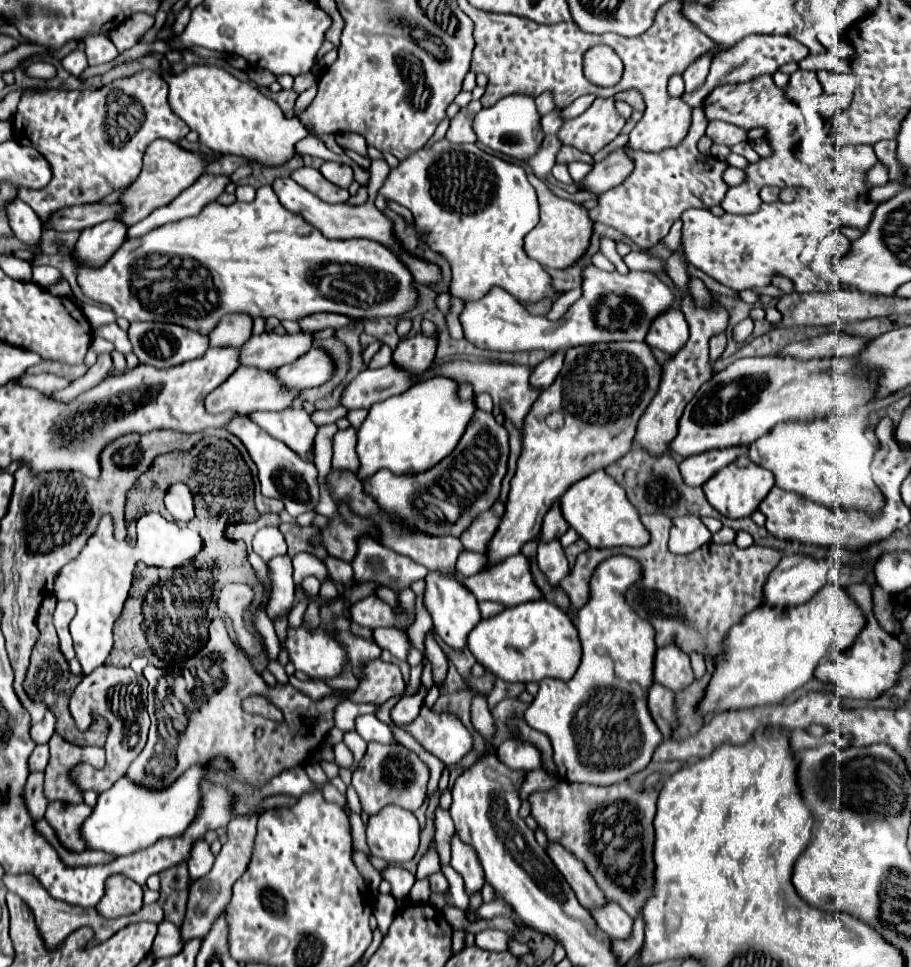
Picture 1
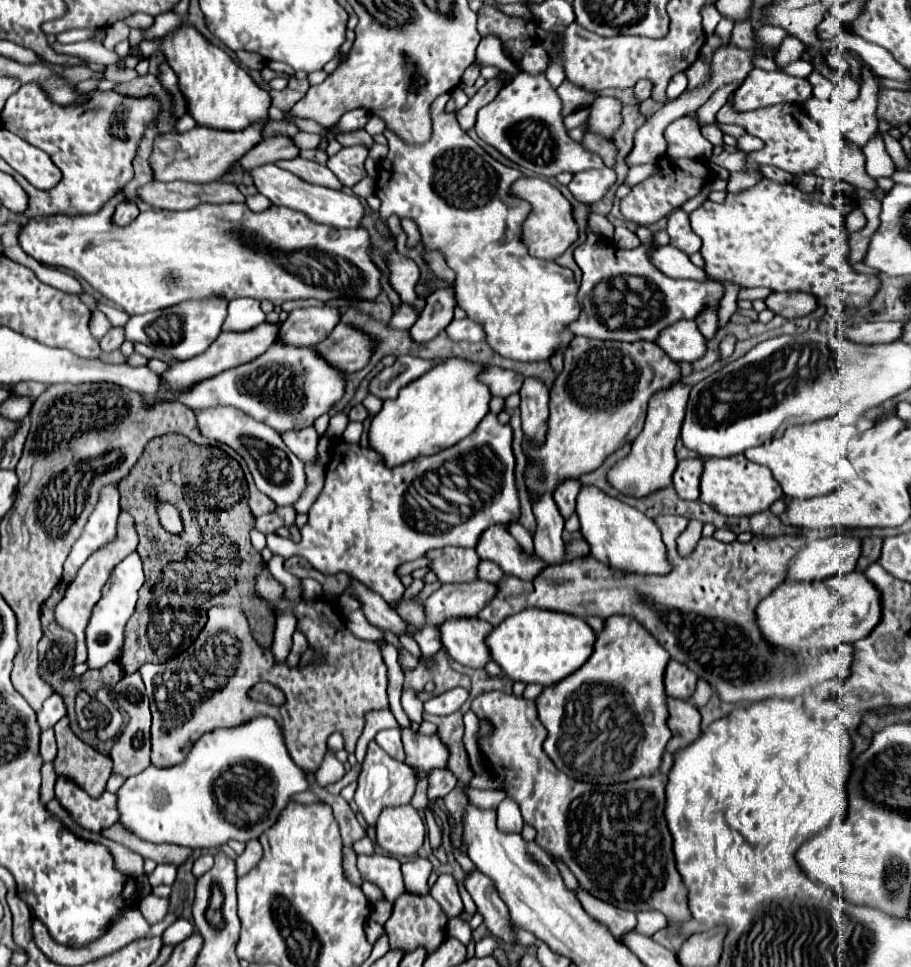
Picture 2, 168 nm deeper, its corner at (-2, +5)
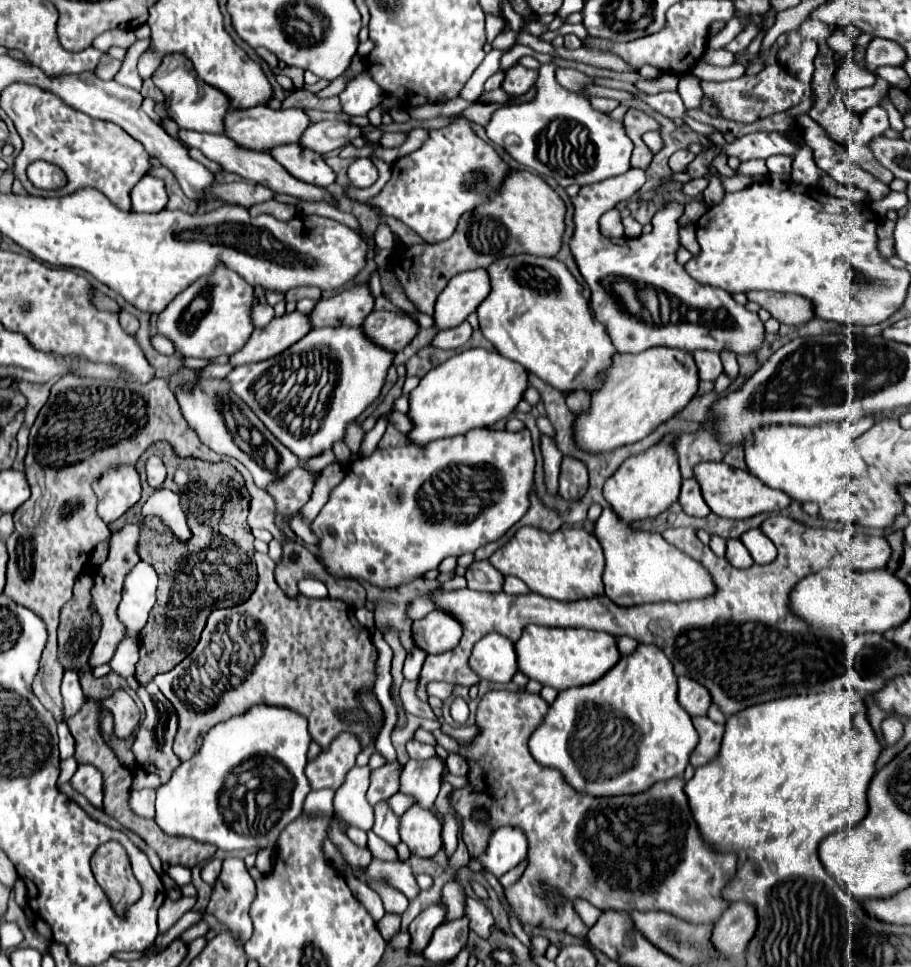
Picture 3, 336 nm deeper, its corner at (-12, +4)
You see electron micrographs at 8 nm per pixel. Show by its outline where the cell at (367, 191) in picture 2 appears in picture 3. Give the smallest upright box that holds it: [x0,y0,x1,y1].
[374,224,394,250]

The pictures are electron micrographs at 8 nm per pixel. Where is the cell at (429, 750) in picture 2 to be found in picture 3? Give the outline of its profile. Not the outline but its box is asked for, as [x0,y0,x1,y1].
[400,758,444,810]

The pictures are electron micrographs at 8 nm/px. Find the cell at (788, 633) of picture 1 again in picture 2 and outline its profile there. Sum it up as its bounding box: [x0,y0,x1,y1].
[756,573,880,655]

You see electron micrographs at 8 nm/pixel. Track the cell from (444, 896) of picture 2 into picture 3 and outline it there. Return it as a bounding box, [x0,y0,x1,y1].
[464,898,494,940]

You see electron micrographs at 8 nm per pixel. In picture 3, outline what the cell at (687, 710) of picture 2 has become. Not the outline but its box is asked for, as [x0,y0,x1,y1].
[690,716,724,768]

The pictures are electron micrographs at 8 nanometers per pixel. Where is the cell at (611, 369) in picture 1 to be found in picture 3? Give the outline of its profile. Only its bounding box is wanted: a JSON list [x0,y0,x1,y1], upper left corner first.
[574,348,698,452]

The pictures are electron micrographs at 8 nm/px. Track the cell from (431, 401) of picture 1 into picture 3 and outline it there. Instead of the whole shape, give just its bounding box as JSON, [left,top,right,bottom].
[408,348,528,446]

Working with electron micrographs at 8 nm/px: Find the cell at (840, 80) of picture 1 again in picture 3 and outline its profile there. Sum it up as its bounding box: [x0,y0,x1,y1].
[846,78,890,116]

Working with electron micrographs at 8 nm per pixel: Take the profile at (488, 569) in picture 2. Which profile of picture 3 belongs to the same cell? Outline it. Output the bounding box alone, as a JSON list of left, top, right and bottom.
[504,576,530,596]

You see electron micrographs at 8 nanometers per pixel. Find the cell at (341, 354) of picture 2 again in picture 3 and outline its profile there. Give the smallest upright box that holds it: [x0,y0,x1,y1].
[362,312,418,352]

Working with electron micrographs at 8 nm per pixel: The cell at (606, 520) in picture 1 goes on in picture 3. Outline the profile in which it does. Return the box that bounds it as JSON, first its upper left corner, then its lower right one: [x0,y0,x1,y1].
[594,508,716,606]

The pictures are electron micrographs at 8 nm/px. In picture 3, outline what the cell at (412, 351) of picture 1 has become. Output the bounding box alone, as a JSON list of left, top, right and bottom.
[436,268,490,330]

